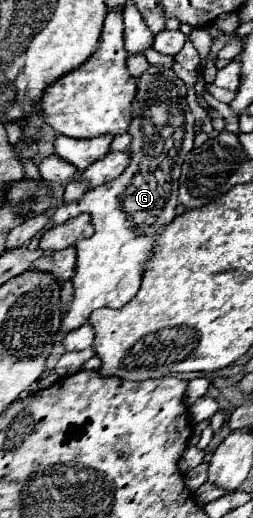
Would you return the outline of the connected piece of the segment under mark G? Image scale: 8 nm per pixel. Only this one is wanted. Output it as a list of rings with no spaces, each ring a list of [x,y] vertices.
[[[149,66],[145,76],[137,78],[137,94],[133,100],[133,122],[129,126],[129,134],[133,136],[133,142],[129,146],[131,152],[131,164],[129,168],[113,182],[101,184],[97,188],[91,188],[83,194],[77,202],[65,202],[57,208],[57,212],[51,218],[53,224],[67,222],[73,216],[79,216],[83,212],[93,216],[95,234],[85,240],[77,240],[77,264],[73,272],[73,300],[63,310],[61,326],[59,330],[63,334],[69,334],[71,330],[81,328],[93,310],[97,308],[121,308],[129,298],[133,298],[141,284],[141,272],[145,262],[149,260],[149,254],[155,246],[157,236],[161,230],[177,216],[175,208],[179,204],[177,200],[177,188],[179,188],[179,176],[181,176],[181,164],[187,156],[187,152],[193,148],[195,140],[195,118],[187,106],[187,86],[181,78],[175,76],[173,70]]]

